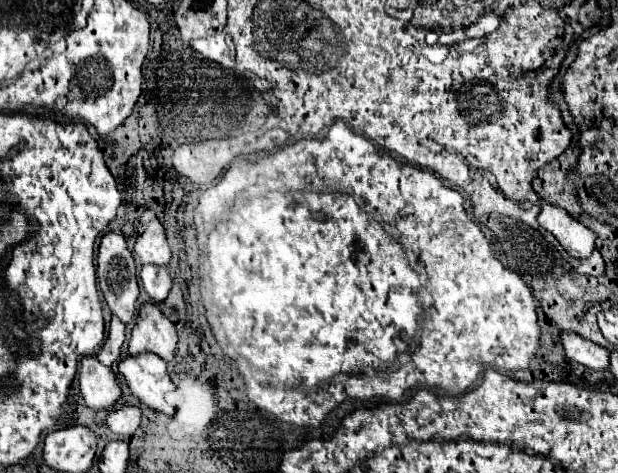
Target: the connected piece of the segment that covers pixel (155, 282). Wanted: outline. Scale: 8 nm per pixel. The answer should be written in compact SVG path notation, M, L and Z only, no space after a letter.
M144 264L140 268L140 278L144 284L144 290L150 294L154 302L164 302L170 288L172 278L168 272L168 266L156 266L156 264Z

